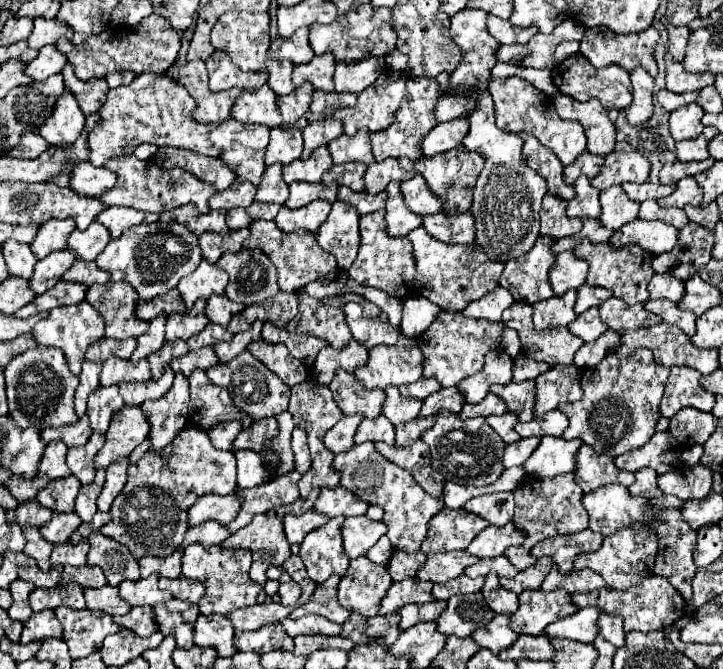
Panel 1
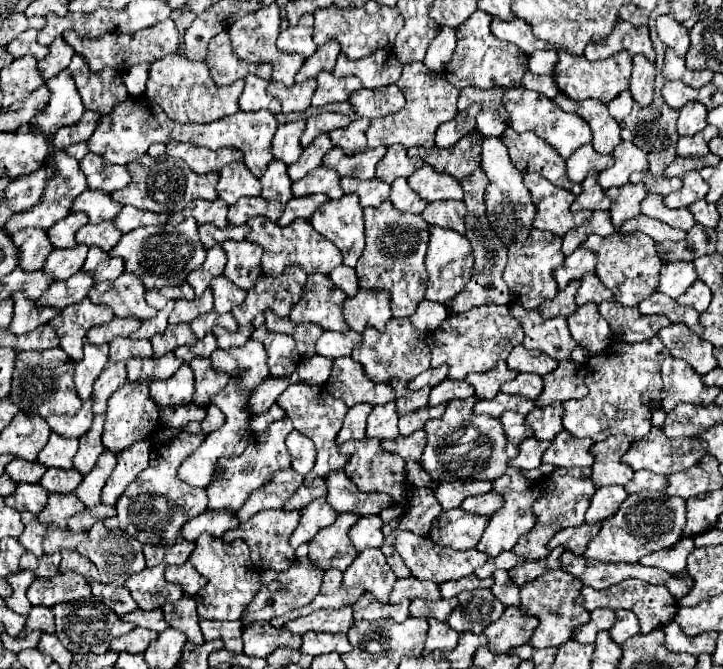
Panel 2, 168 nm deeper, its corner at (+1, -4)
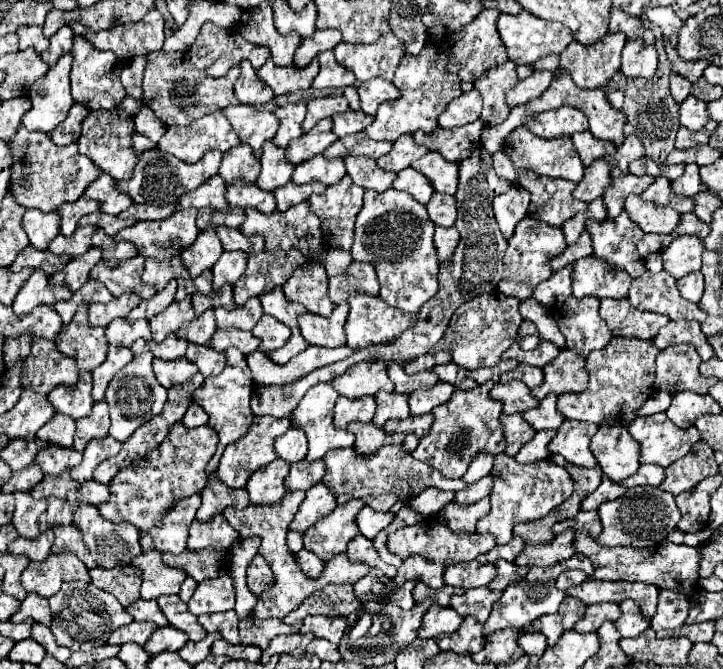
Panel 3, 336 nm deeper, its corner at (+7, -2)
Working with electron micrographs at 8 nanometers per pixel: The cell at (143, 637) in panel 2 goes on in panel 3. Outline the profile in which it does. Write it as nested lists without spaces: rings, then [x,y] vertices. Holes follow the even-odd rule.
[[[132,622],[124,628],[118,628],[112,632],[112,636],[108,638],[108,644],[116,644],[116,646],[122,646],[126,642],[136,642],[140,646],[144,646],[148,642],[148,638],[154,634],[156,630],[156,624],[152,622]]]

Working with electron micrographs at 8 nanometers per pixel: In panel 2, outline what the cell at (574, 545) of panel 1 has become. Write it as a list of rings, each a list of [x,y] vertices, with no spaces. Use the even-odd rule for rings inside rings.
[[[600,522],[578,526],[576,532],[574,532],[574,536],[564,544],[564,548],[566,550],[572,550],[574,554],[584,554],[588,542],[598,534],[598,530],[600,530]]]

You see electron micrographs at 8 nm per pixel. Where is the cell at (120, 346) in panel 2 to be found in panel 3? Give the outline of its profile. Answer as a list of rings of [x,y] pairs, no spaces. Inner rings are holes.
[[[118,318],[112,324],[108,324],[106,338],[108,338],[108,344],[126,344],[126,346],[130,346],[138,338],[150,340],[152,334],[150,334],[148,320],[138,320],[134,324],[128,324],[126,320]]]

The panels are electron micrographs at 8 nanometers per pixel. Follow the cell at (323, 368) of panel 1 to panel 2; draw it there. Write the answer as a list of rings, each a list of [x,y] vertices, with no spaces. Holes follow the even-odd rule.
[[[352,328],[346,332],[334,332],[334,330],[324,330],[322,336],[316,340],[316,352],[320,356],[328,358],[340,358],[340,356],[350,356],[352,346],[362,340],[360,332],[354,332]]]

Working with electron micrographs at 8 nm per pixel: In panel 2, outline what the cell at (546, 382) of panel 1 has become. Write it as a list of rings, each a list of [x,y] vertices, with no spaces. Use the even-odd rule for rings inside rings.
[[[562,360],[558,368],[544,376],[544,390],[536,406],[544,408],[552,402],[566,402],[570,398],[584,398],[588,388],[584,384],[584,368],[572,360]]]

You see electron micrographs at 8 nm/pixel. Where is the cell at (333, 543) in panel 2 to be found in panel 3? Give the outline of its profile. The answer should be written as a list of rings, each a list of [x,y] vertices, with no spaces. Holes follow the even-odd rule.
[[[350,500],[310,526],[304,532],[304,548],[314,552],[322,562],[328,562],[332,556],[342,554],[348,542],[358,534],[354,520],[362,506],[364,500]]]

